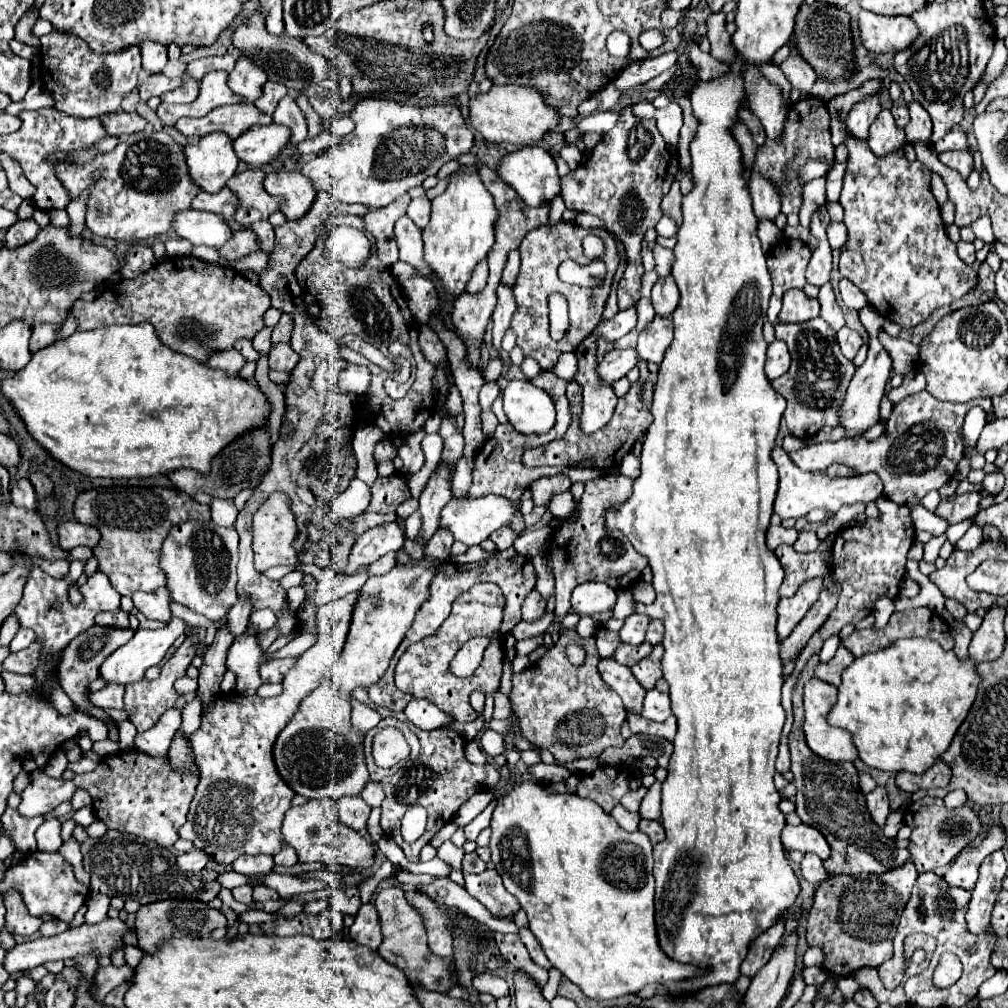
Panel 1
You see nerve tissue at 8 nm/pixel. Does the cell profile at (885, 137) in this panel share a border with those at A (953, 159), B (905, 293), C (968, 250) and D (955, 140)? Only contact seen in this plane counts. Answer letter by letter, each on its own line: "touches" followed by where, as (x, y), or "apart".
A: apart
B: touches (879, 156)
C: apart
D: apart

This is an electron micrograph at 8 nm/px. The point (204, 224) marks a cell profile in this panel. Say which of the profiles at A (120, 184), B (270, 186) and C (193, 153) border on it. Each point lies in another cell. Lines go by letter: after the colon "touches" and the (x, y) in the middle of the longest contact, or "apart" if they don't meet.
A: touches (177, 213)
B: apart
C: apart

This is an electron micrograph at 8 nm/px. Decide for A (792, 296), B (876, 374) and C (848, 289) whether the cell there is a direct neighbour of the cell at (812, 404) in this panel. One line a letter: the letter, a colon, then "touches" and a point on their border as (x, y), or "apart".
A: touches (798, 322)
B: touches (844, 396)
C: apart

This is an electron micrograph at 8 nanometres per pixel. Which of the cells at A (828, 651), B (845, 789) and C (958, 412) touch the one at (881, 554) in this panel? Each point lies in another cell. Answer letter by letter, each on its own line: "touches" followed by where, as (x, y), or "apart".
A: touches (826, 639)
B: touches (793, 690)
C: touches (893, 500)

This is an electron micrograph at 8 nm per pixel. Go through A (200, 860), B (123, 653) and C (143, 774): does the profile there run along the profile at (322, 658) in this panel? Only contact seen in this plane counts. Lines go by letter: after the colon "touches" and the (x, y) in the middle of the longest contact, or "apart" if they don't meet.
A: touches (205, 851)
B: apart
C: touches (189, 806)

